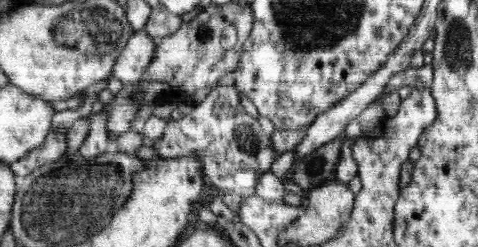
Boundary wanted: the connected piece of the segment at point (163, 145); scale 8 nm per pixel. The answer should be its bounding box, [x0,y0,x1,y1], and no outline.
[153,83,279,197]

